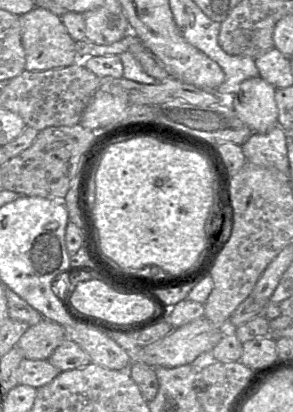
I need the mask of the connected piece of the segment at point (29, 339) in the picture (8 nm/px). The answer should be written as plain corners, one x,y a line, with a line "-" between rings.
42,319
39,323
28,327
20,337
16,347
25,359
48,360
64,339
63,326

